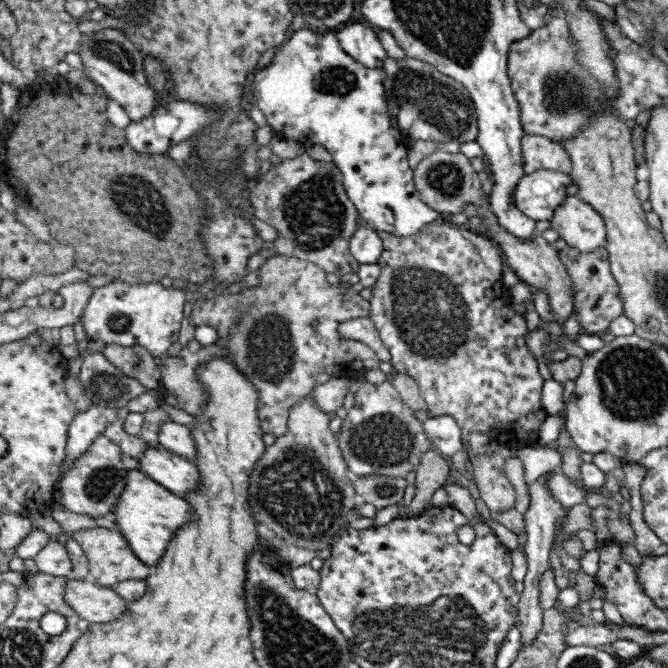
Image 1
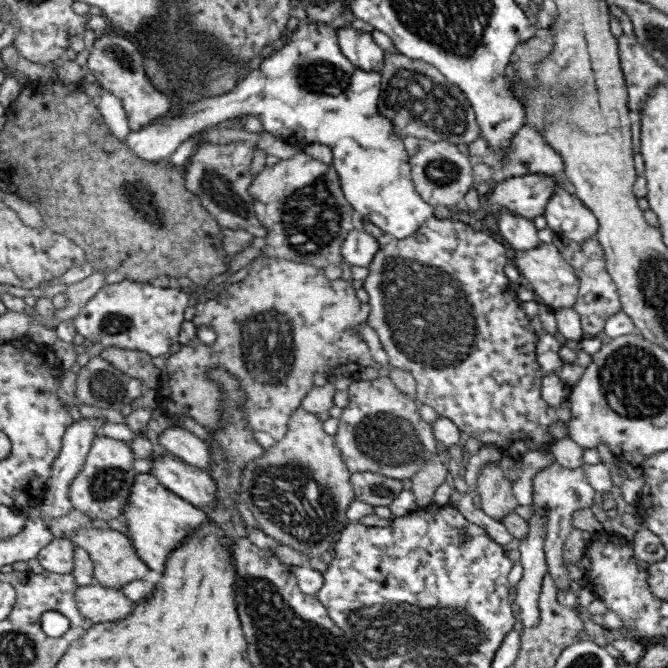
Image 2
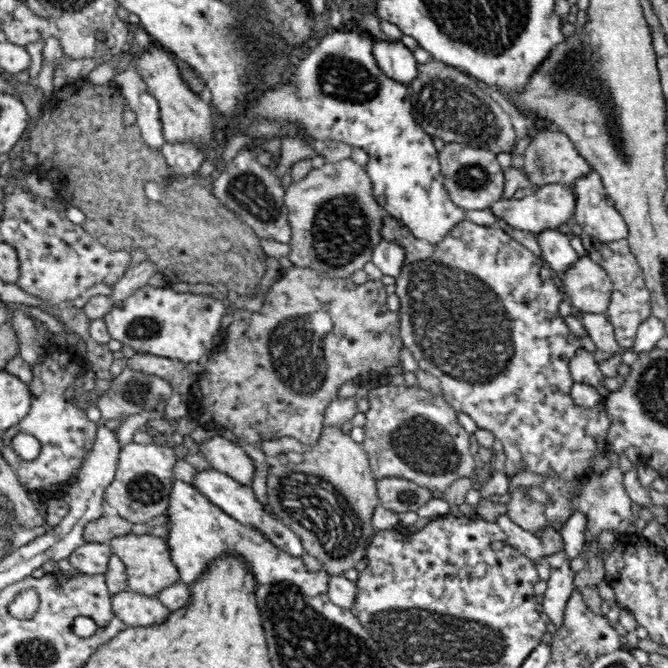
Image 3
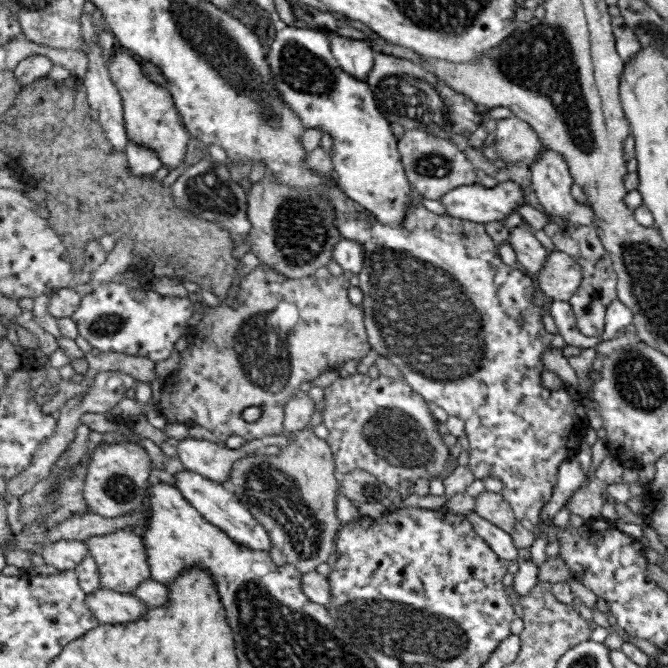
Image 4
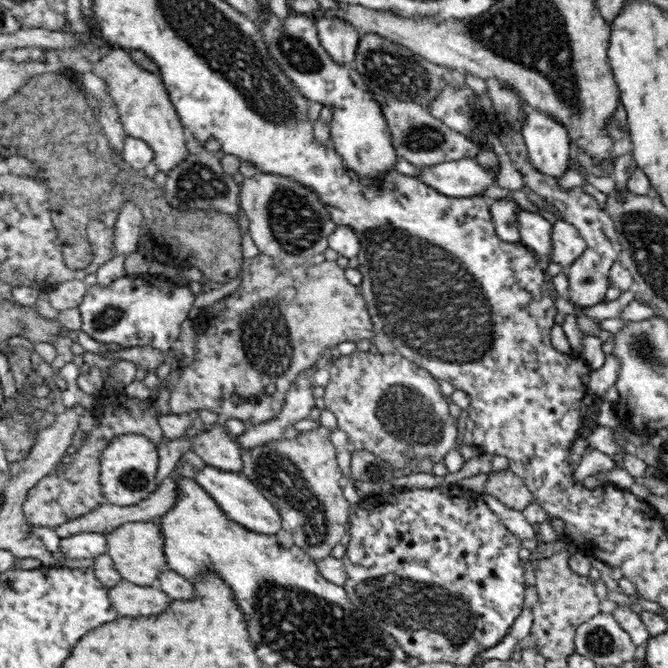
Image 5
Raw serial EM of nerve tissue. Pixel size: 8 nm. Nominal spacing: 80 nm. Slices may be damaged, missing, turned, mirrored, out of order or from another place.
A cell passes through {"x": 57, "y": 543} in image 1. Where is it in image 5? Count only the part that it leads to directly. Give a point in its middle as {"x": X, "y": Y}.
{"x": 82, "y": 546}

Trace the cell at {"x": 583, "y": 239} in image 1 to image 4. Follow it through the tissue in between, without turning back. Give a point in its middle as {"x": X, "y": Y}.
{"x": 550, "y": 182}

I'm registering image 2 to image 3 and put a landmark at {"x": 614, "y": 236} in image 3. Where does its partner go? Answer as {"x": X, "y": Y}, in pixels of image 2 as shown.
{"x": 580, "y": 226}

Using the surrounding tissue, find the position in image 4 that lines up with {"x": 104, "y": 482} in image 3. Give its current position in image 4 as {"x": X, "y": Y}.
{"x": 73, "y": 478}

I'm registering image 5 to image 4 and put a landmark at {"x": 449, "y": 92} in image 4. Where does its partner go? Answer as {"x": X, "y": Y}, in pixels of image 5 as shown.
{"x": 442, "y": 68}

